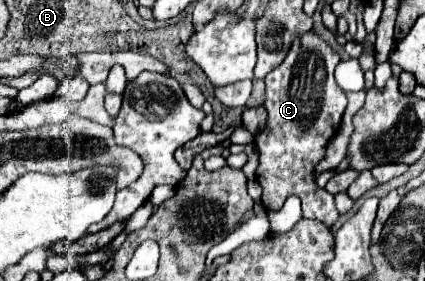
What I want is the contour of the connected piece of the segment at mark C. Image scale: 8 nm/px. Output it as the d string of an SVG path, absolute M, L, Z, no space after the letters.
M314 30L298 36L284 62L264 78L268 128L264 128L254 140L260 152L256 180L264 190L262 204L268 210L280 210L284 200L294 194L302 200L304 218L316 218L328 226L338 220L334 196L316 186L312 172L324 158L326 144L340 128L342 114L346 110L344 90L334 80L334 68L338 62L338 54Z

